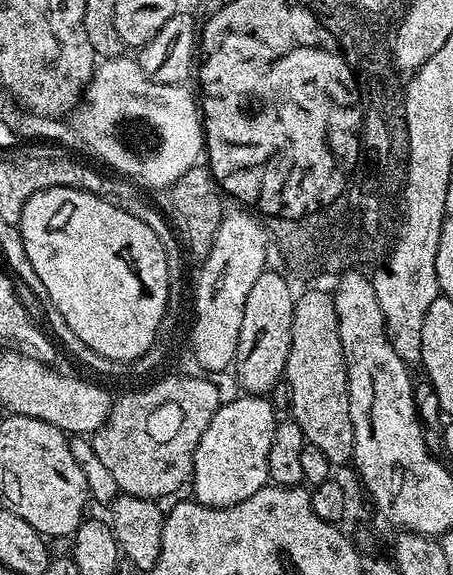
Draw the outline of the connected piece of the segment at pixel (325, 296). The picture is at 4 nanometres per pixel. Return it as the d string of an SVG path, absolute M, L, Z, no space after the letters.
M309 289L294 300L291 351L283 381L289 384L287 405L293 408L292 420L299 423L306 442L319 447L327 455L330 466L348 466L353 460L355 431L351 427L349 380L332 292Z

